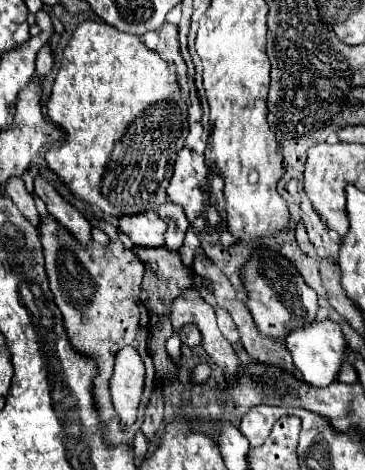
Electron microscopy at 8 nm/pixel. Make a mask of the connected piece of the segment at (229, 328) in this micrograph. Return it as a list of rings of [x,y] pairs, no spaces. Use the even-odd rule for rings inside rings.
[[[215,306],[215,314],[217,314],[217,324],[219,324],[221,334],[223,334],[231,344],[239,342],[239,332],[237,332],[237,328],[235,328],[235,324],[233,324],[229,312],[223,310],[223,308],[217,308],[217,306]]]

